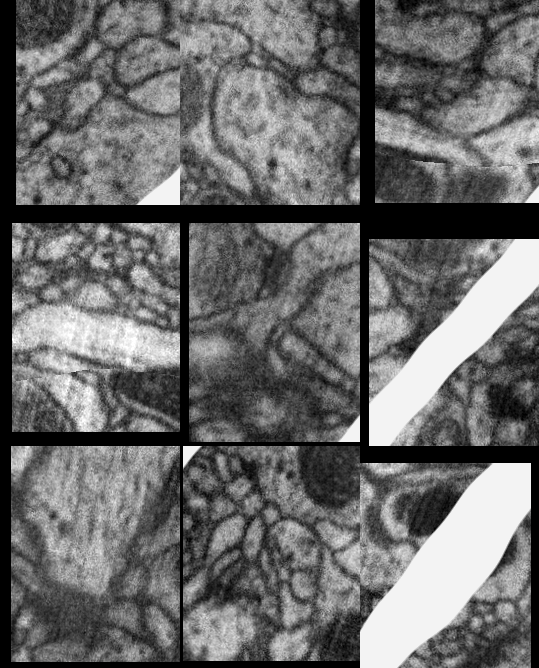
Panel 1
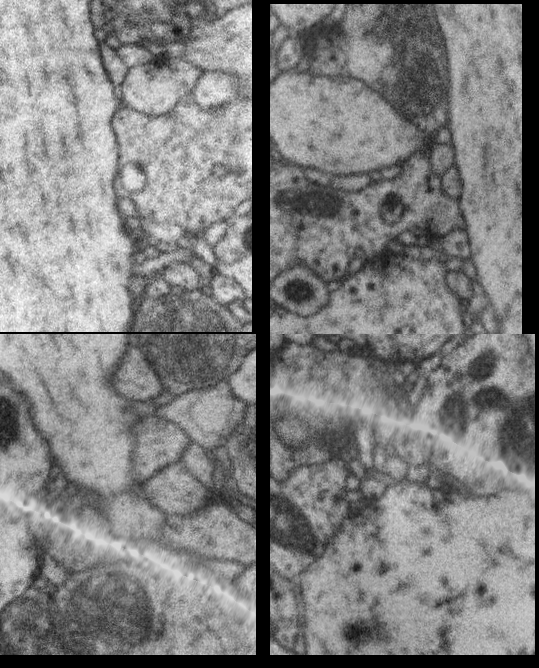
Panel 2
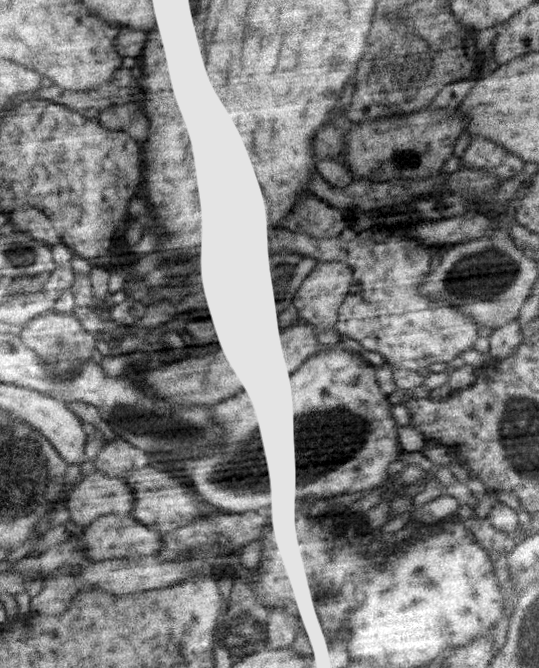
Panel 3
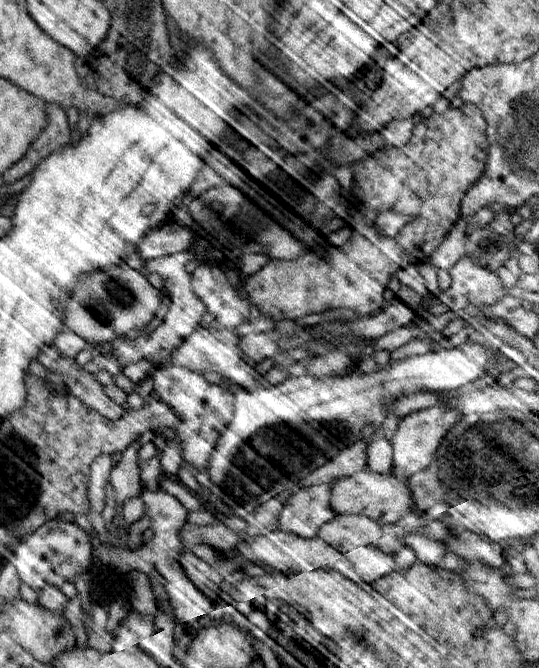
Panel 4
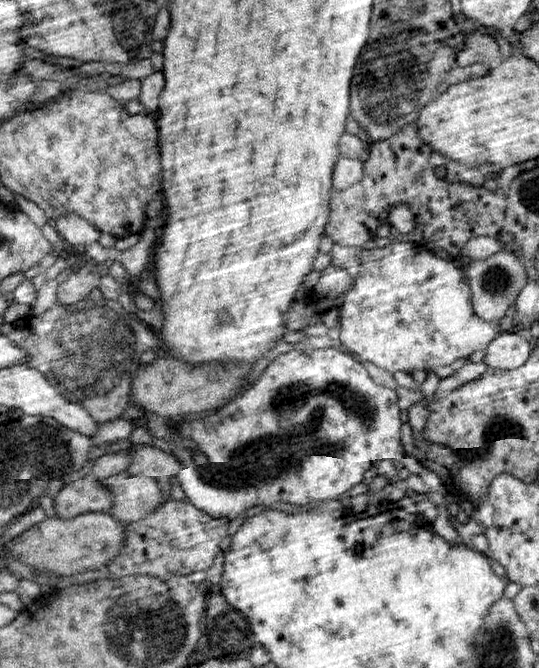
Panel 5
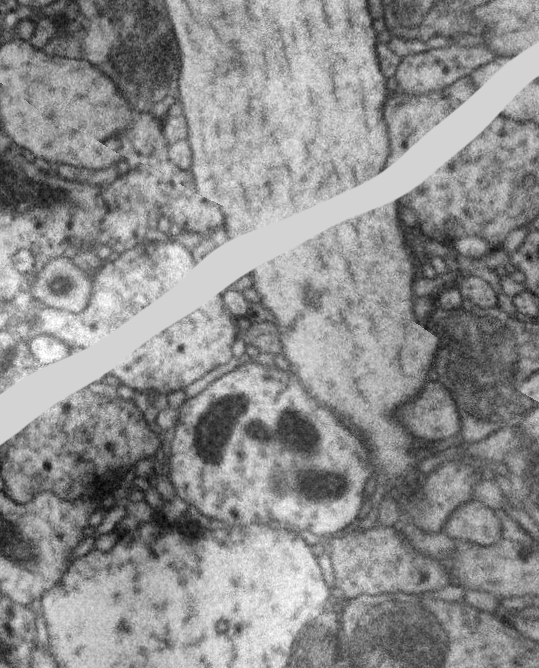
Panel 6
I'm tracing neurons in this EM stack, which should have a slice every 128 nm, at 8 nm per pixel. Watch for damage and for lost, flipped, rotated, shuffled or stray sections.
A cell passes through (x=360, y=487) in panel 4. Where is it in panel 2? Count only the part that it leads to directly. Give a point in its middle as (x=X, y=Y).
(x=173, y=490)

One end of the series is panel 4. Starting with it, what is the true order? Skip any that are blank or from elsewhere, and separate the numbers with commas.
4, 1, 3, 5, 6, 2

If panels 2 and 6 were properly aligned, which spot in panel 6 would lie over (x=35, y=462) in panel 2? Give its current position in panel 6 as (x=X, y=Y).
(x=346, y=498)

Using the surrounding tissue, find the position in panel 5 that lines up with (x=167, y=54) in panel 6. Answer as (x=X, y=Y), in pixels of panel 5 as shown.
(x=365, y=76)

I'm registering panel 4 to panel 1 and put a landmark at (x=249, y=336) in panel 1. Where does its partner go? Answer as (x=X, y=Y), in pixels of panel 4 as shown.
(x=109, y=139)

